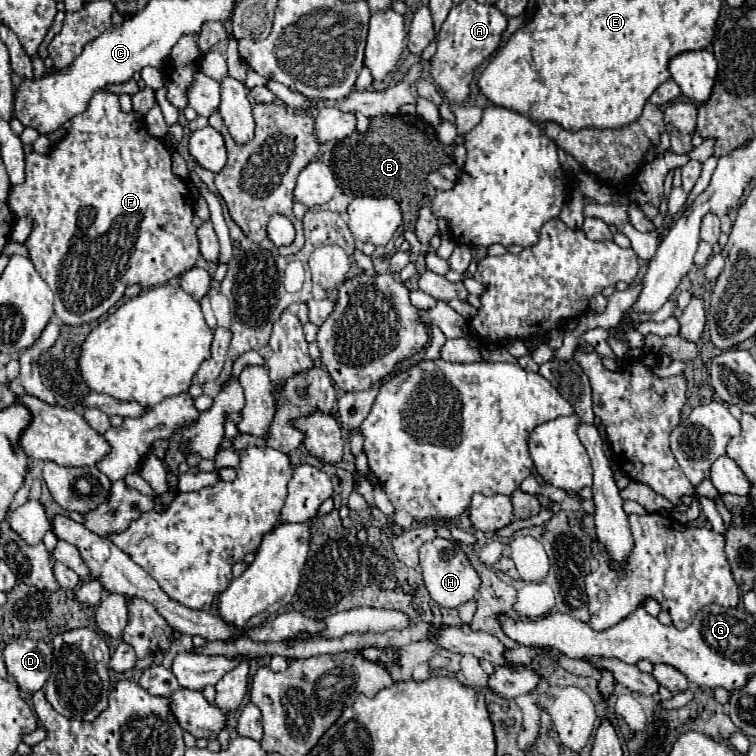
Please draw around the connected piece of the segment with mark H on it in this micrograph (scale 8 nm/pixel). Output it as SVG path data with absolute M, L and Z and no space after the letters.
M435 539L423 545L423 549L419 551L421 557L421 569L423 569L423 579L425 579L425 587L429 591L429 595L433 597L433 601L439 607L445 609L455 609L467 601L473 601L481 579L477 575L477 571L471 567L471 563L467 561L465 553L461 551L459 543L449 541L449 539Z

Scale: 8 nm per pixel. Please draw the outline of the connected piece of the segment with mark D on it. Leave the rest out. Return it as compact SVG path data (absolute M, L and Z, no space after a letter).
M19 639L5 647L3 659L9 675L19 683L23 691L35 693L43 689L51 675L53 647L45 641Z

